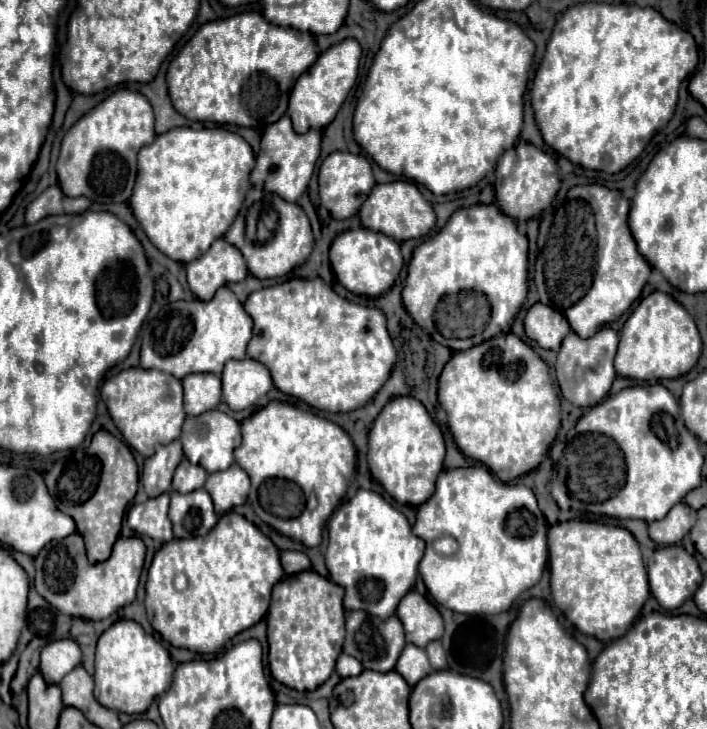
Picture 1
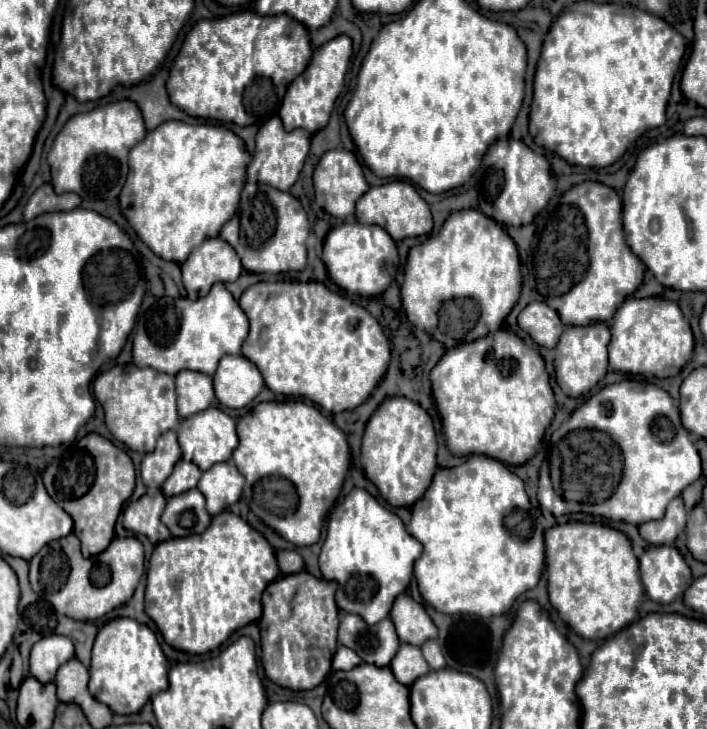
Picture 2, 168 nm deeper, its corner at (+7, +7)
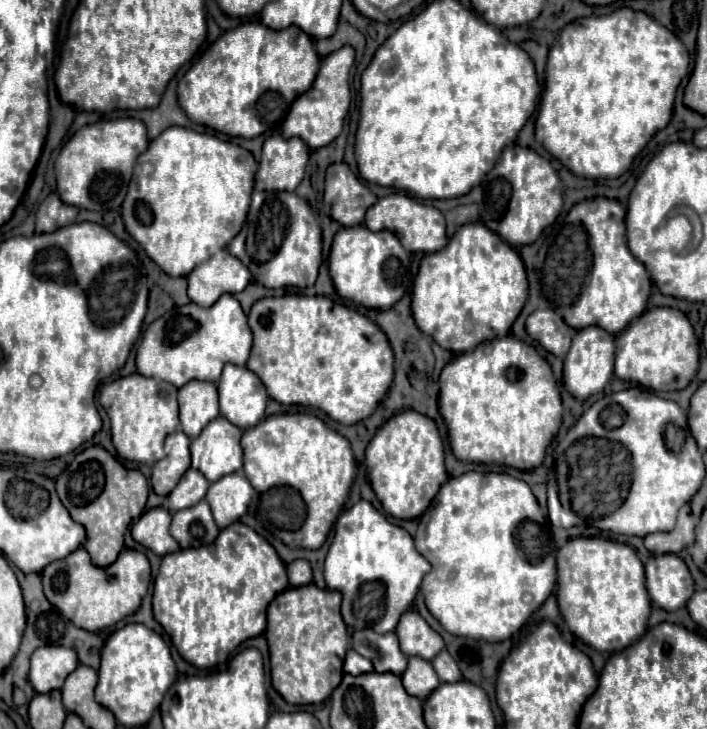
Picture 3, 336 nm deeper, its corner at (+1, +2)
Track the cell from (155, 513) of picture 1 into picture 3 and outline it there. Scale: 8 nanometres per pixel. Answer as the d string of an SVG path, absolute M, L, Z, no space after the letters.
M162 506L146 510L132 524L132 538L138 544L142 544L142 546L150 548L152 552L156 552L158 556L166 556L170 552L178 552L180 546L168 532L170 518L172 518L172 514L166 508L162 508Z

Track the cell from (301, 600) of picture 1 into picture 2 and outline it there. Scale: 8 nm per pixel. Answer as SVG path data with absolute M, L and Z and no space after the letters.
M306 571L294 573L294 575L282 575L278 577L262 597L262 619L258 621L258 627L262 631L262 665L266 677L286 689L292 691L308 691L318 687L324 677L330 671L332 653L336 653L336 633L338 633L338 607L334 601L336 583L334 581L320 581L312 577Z

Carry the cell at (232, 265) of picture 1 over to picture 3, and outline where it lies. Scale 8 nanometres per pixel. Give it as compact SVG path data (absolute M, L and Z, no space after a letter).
M228 250L216 252L212 258L196 266L188 276L188 296L198 306L212 306L220 294L242 292L250 282L252 274L234 258Z

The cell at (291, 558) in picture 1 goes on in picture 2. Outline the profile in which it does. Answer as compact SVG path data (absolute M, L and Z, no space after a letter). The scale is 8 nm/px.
M286 549L284 551L276 551L276 557L278 557L278 567L280 567L282 575L300 573L304 569L304 561L296 551L286 551Z

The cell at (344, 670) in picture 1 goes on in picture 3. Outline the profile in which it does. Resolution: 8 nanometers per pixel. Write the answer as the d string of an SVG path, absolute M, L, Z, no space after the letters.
M348 650L346 662L344 662L344 672L358 676L358 674L366 674L366 672L372 672L372 670L374 668L372 668L372 662L368 658L362 658L358 652Z

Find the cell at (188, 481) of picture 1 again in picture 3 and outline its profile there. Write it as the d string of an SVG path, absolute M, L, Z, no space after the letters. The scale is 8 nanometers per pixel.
M194 468L186 470L186 474L180 478L180 482L176 484L176 488L166 496L166 508L172 510L170 514L190 508L196 502L200 502L206 496L210 482Z

